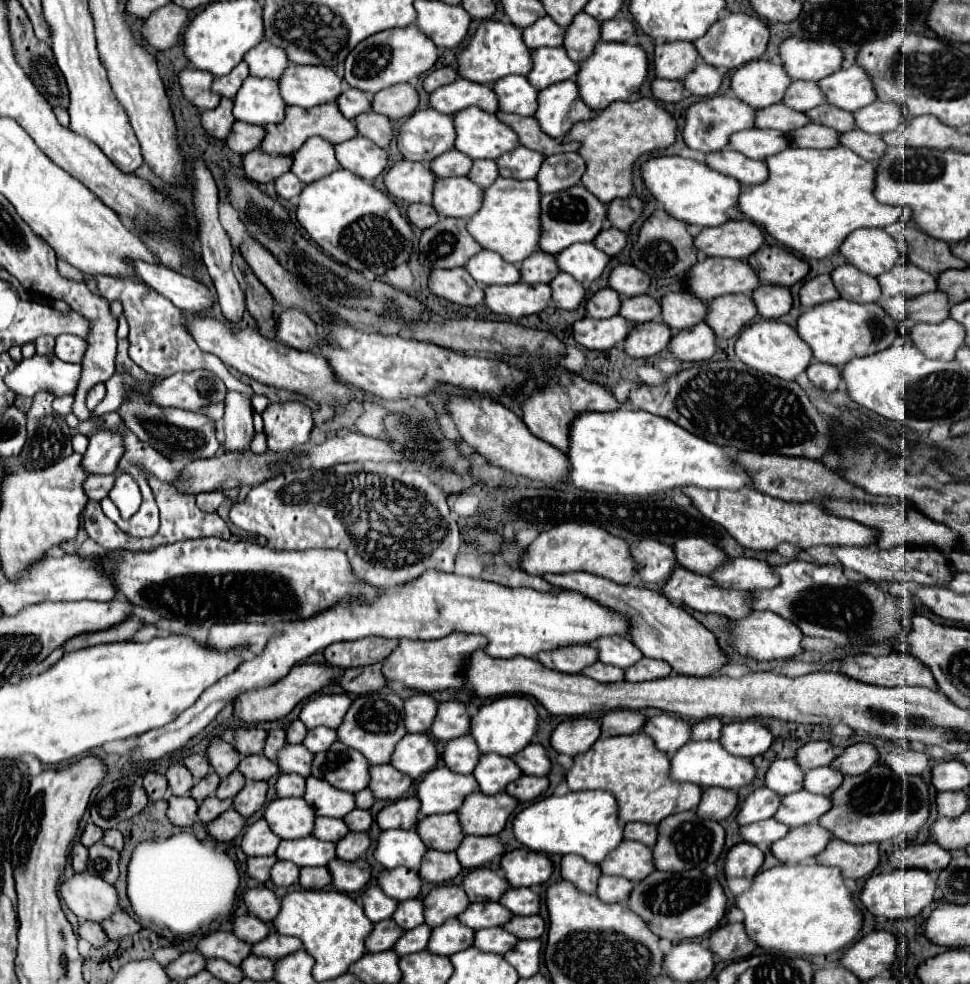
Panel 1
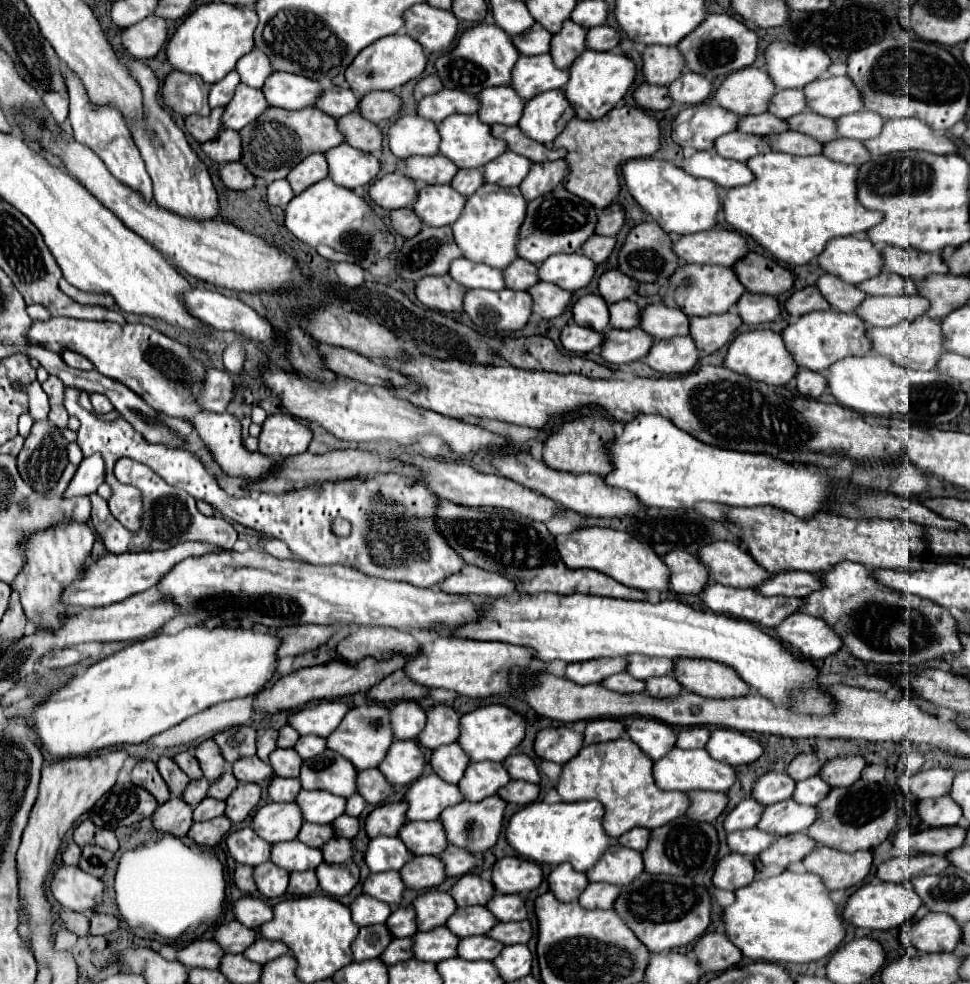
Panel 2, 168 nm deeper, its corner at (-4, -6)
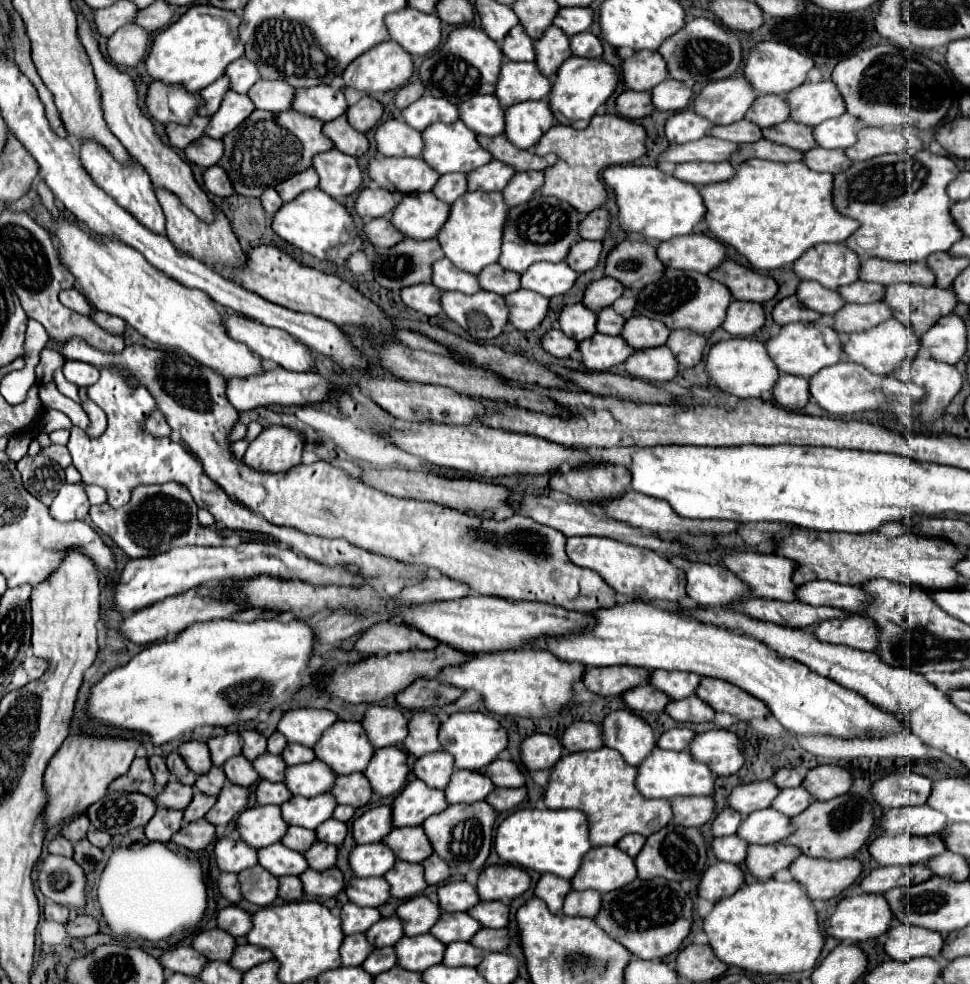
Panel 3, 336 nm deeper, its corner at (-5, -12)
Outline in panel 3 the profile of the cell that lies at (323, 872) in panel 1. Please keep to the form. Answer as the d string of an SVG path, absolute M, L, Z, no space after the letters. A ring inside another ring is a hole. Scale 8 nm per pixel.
M280 877L280 899L284 901L300 901L304 895L304 887L300 883L300 877Z

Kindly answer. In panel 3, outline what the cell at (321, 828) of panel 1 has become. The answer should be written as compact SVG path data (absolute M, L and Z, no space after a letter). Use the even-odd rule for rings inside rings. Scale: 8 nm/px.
M288 827L288 833L284 835L284 845L298 851L298 853L304 853L308 851L308 847L312 847L316 843L316 833L310 831L310 829L304 829L304 827Z

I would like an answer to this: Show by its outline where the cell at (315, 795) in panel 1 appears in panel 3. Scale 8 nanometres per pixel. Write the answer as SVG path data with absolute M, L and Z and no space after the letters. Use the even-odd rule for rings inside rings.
M330 793L316 795L316 797L292 797L288 803L284 803L282 817L288 821L288 825L298 825L306 829L316 829L320 823L332 817L332 811L336 809L336 799L332 799Z

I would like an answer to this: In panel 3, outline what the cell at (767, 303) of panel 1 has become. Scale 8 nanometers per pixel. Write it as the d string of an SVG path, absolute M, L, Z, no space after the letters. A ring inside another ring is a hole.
M732 301L728 307L728 317L722 327L734 337L752 337L766 323L766 313L760 303Z

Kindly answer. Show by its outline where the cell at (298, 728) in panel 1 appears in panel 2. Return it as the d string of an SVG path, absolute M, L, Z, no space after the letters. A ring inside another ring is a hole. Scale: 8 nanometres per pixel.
M285 725L285 727L281 727L281 729L279 729L277 747L283 747L283 749L287 749L287 747L293 747L297 739L299 739L299 735L295 733L295 729L291 729L291 725Z

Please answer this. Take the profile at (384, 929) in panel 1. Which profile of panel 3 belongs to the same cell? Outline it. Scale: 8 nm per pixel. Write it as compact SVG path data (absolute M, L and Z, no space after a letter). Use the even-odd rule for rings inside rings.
M364 933L348 935L348 937L344 939L344 947L340 947L342 965L348 965L348 967L362 965L364 959L366 959L374 949L376 949L376 947L366 939Z

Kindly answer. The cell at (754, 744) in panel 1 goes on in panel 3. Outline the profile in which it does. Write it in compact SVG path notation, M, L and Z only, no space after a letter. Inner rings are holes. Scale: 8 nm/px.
M724 729L698 733L690 745L690 753L694 759L706 763L712 771L716 771L716 775L722 777L738 773L746 763L742 741L738 735Z

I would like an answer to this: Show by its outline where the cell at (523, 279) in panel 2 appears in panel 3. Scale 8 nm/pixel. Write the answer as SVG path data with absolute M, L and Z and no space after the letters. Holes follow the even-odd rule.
M498 263L484 267L484 271L480 271L478 279L480 279L480 285L484 291L492 291L498 295L508 295L508 293L520 289L520 273L512 273L504 267L500 267Z

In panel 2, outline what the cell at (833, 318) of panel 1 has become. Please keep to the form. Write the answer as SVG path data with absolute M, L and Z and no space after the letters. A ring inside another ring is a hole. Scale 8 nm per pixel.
M831 309L807 313L795 323L787 325L783 331L783 343L799 367L817 373L831 367L831 363L845 359L847 355L865 355L871 351L871 341L865 337L863 321L859 321L855 313L833 313Z

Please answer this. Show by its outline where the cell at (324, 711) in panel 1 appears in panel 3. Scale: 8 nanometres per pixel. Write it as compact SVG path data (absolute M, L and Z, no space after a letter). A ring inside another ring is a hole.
M292 709L286 711L278 723L278 731L288 739L288 743L300 743L314 747L316 739L338 721L338 715L328 709Z

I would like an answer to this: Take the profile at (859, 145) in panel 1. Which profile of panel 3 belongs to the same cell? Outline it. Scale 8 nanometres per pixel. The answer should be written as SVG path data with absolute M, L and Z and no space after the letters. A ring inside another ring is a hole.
M814 147L806 151L804 163L814 171L826 171L832 175L846 171L852 165L852 161L844 155L844 149L824 149L824 147Z

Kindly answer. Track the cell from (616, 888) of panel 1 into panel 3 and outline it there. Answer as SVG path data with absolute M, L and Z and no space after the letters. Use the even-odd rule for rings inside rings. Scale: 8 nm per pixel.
M570 891L564 901L564 915L572 917L596 917L600 911L600 893L598 891Z

